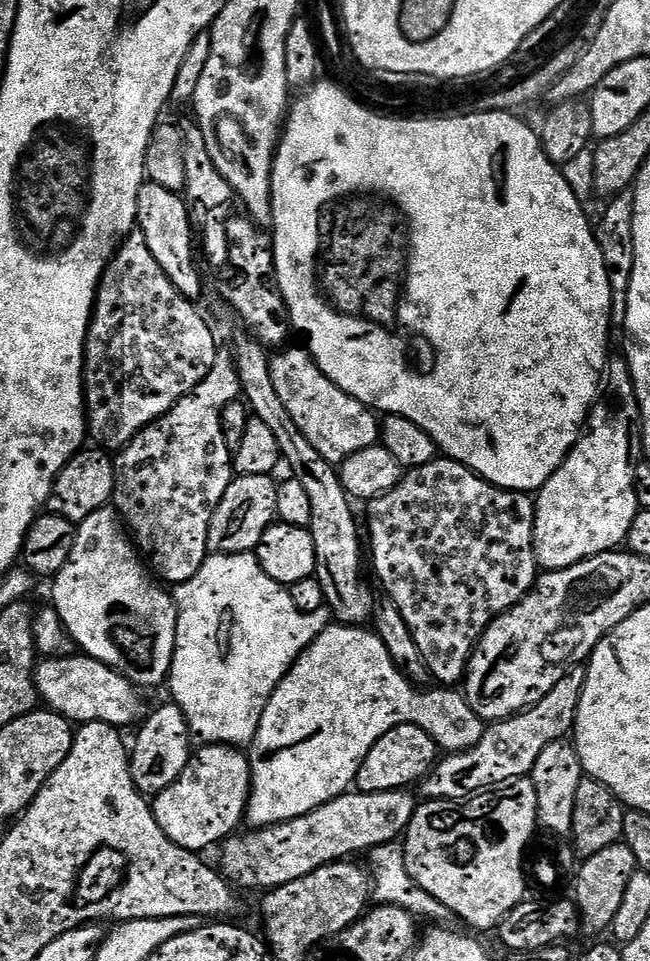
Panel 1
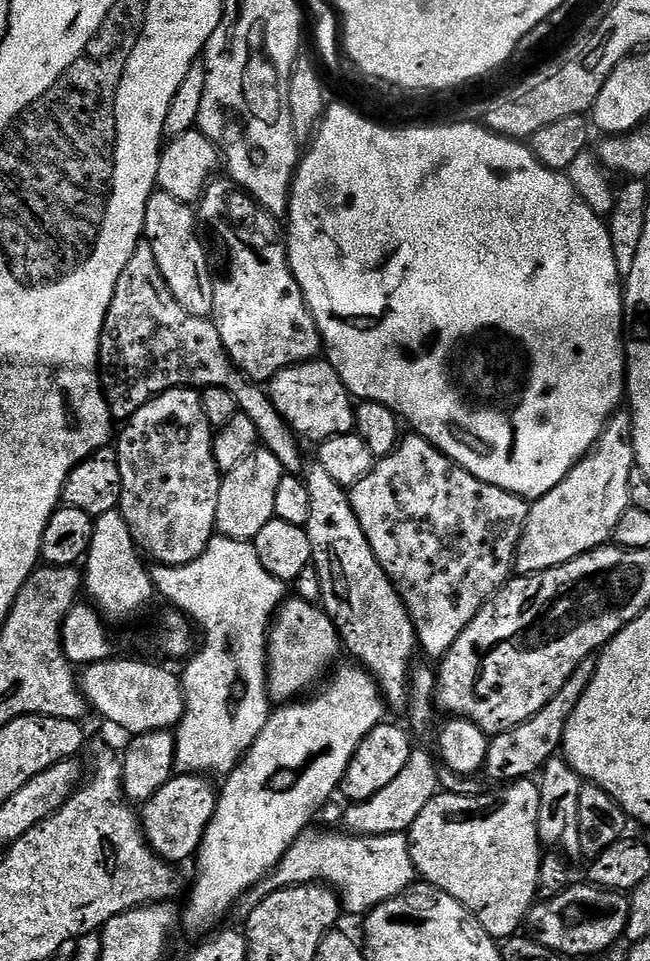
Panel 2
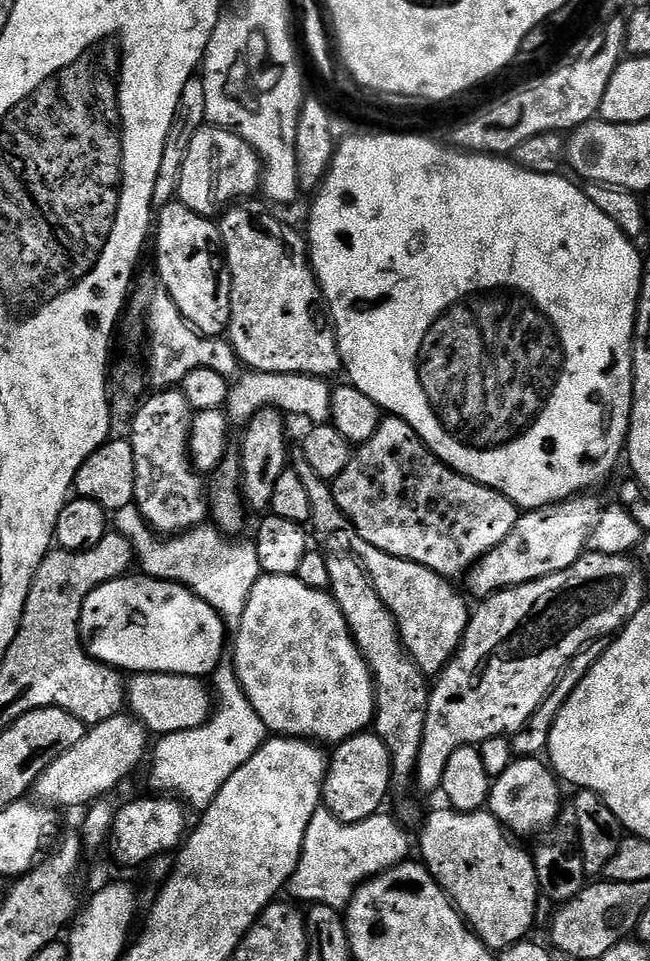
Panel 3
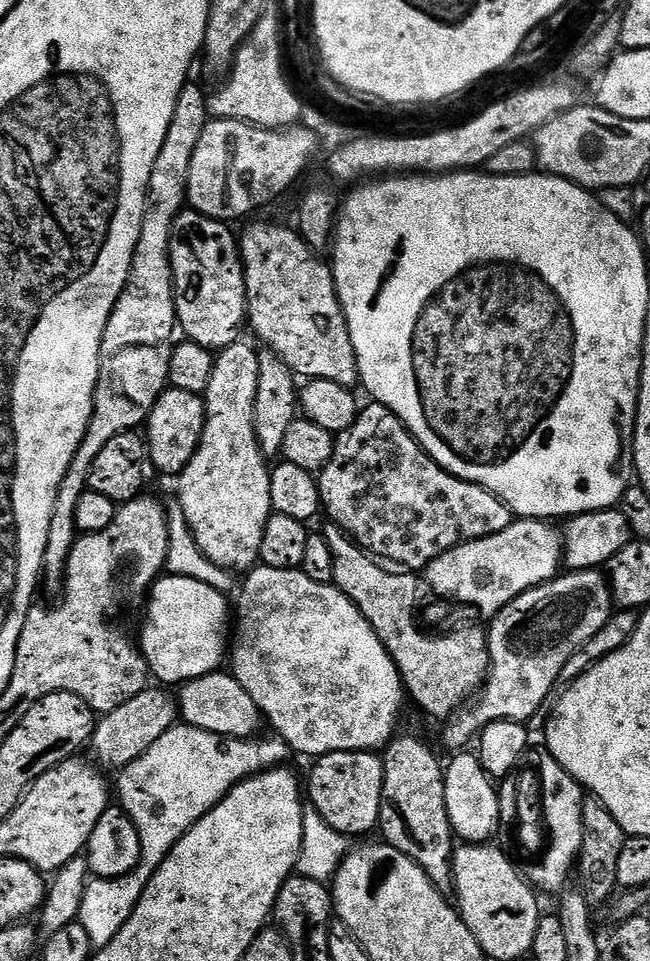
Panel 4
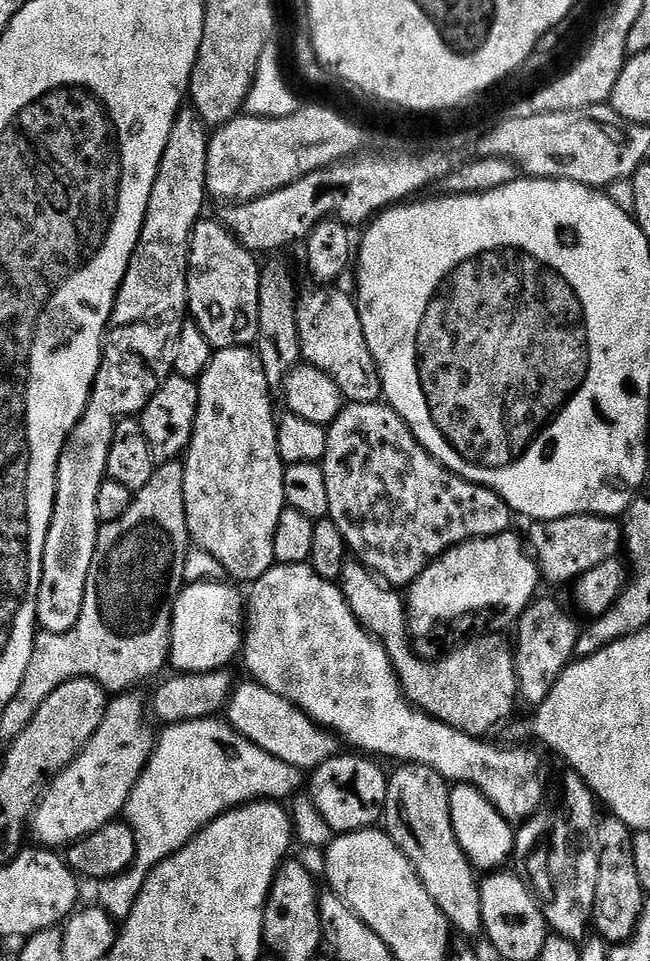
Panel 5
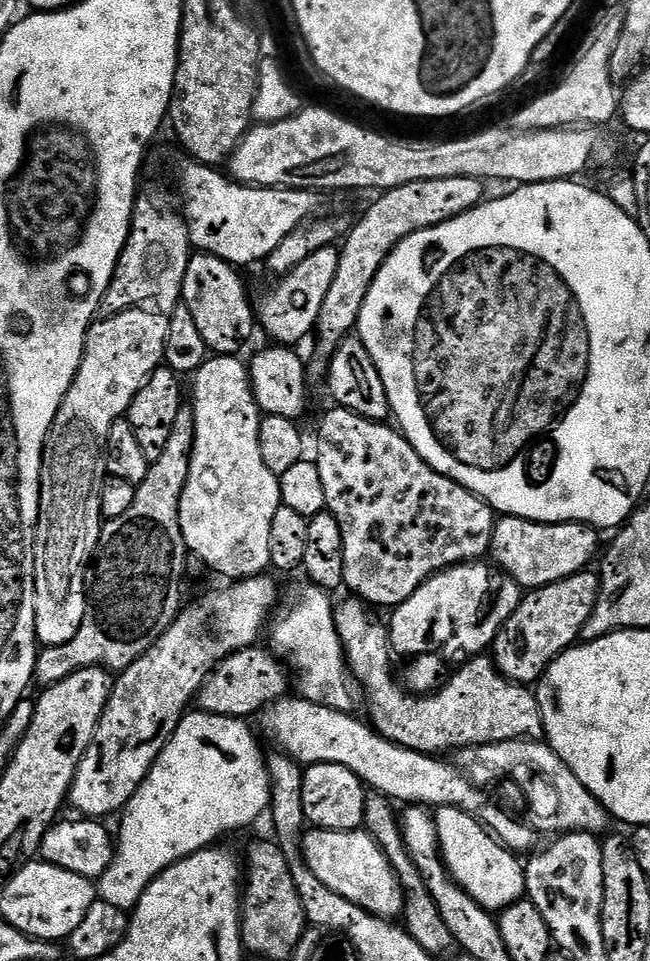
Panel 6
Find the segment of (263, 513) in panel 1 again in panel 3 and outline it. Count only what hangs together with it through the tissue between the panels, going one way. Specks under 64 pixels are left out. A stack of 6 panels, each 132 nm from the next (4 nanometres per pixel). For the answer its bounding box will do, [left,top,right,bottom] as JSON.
[240,408,290,513]

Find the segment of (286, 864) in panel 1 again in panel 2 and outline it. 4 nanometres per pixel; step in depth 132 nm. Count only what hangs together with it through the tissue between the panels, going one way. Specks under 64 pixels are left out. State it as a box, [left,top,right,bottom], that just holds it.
[343,750,437,836]

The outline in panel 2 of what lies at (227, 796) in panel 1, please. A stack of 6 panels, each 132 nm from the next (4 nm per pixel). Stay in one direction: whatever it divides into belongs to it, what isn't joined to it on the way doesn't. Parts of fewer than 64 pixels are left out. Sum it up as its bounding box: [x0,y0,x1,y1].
[138,774,218,866]

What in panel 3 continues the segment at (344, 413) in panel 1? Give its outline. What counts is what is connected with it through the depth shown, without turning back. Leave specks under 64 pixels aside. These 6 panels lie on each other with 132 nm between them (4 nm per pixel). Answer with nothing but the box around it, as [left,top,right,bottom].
[226,370,332,426]

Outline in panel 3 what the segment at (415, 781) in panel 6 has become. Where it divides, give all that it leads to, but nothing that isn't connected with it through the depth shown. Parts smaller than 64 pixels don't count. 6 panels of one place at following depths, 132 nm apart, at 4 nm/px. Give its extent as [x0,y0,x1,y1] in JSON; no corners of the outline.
[126,673,214,736]

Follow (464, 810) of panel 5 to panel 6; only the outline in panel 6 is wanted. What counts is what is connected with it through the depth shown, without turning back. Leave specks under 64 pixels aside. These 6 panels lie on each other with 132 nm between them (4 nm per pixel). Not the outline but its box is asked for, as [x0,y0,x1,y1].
[434,808,525,914]

